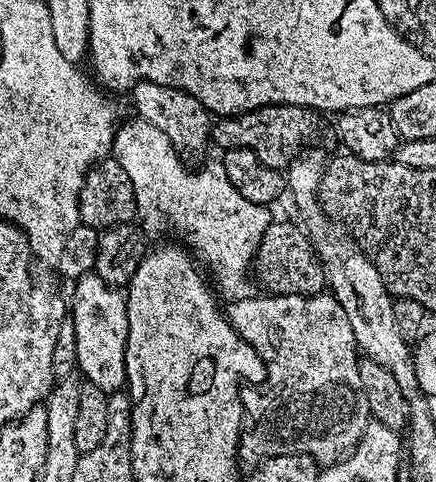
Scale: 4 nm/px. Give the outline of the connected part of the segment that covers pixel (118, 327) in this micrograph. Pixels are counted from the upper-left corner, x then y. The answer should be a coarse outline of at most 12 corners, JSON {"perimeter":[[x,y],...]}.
{"perimeter":[[90,273],[71,299],[77,371],[126,386],[127,305]]}

